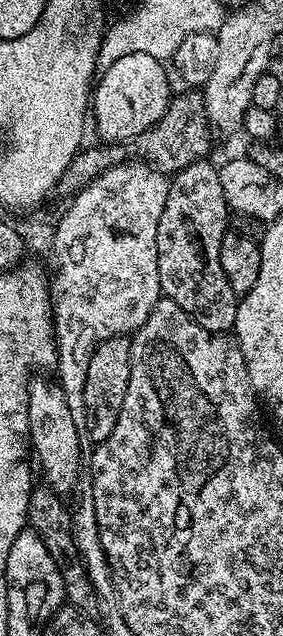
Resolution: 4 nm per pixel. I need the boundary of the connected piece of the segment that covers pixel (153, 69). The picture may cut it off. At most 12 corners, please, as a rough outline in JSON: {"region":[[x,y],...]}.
{"region":[[127,54],[92,88],[106,142],[149,133],[170,105],[167,65]]}

